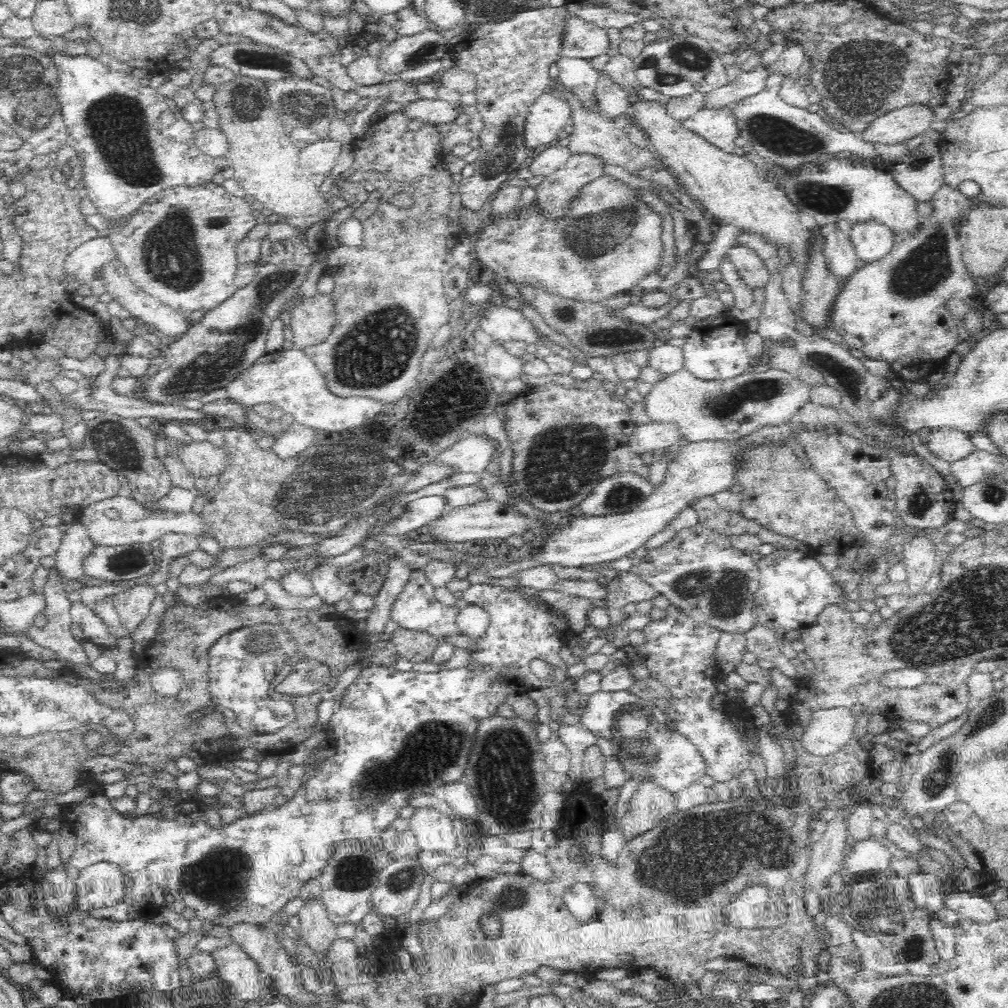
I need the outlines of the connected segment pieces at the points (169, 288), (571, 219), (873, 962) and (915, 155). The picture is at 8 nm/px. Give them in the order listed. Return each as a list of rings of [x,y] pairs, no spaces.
[[[213,181],[202,185],[171,187],[150,198],[120,230],[108,236],[116,259],[124,266],[127,278],[147,295],[176,312],[208,312],[228,300],[236,291],[235,275],[239,265],[236,247],[257,226],[251,206]]]
[[[609,175],[594,179],[580,190],[572,202],[570,213],[562,219],[538,216],[534,204],[512,212],[505,222],[492,223],[478,231],[475,238],[476,264],[488,268],[497,278],[520,285],[527,282],[538,288],[577,301],[600,303],[632,290],[638,282],[660,271],[664,242],[662,218],[651,206],[638,200],[637,191]]]
[[[852,929],[852,940],[861,951],[861,965],[866,972],[878,976],[894,977],[906,974],[906,965],[898,963],[886,944],[882,944],[878,935],[867,935]]]
[[[936,144],[914,148],[902,164],[889,166],[894,181],[916,203],[931,202],[934,194],[942,187],[940,154]]]

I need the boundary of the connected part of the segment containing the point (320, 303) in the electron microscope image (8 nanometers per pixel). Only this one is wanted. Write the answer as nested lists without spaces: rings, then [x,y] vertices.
[[[316,293],[298,300],[289,311],[290,327],[297,349],[324,342],[335,326],[335,308],[330,295]]]

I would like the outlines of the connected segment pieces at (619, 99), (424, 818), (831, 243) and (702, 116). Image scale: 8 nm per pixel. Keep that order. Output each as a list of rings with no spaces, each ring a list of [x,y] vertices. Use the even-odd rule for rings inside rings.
[[[605,69],[598,72],[597,88],[594,94],[596,104],[602,114],[608,118],[624,116],[631,107],[627,101],[627,91],[621,85],[616,83]]]
[[[420,808],[409,821],[409,829],[418,836],[418,846],[428,852],[456,854],[456,829],[452,818],[434,808]]]
[[[831,225],[824,230],[824,238],[822,251],[827,268],[842,282],[865,265],[858,259],[850,232],[842,232]]]
[[[729,106],[720,110],[701,109],[683,121],[681,127],[728,154],[744,154],[744,149],[734,143],[739,134],[737,124],[730,116]]]

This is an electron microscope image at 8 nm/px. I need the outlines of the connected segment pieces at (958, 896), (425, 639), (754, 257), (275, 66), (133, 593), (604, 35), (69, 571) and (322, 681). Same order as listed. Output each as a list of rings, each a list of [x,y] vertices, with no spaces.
[[[976,891],[950,892],[944,896],[943,906],[971,919],[974,924],[992,924],[1005,917],[1004,914],[1000,914],[999,905],[994,905]]]
[[[400,627],[390,636],[390,642],[394,644],[398,656],[412,662],[426,661],[434,652],[439,641],[430,634],[412,632]]]
[[[733,245],[727,251],[728,260],[732,262],[750,288],[764,288],[770,280],[770,272],[766,262],[758,254],[746,246]]]
[[[245,37],[240,38],[236,43],[220,45],[208,60],[210,65],[230,67],[230,70],[234,71],[237,76],[248,76],[262,81],[280,80],[289,76],[298,76],[304,79],[313,77],[309,66],[306,66],[306,63],[300,58],[283,50],[263,45],[261,42],[251,42]]]
[[[149,583],[138,584],[112,597],[121,625],[128,634],[134,634],[148,616],[156,591]]]
[[[569,14],[566,34],[562,42],[562,56],[592,60],[598,56],[609,56],[612,44],[607,29],[598,28]]]
[[[80,520],[67,525],[61,545],[56,552],[58,573],[65,580],[76,580],[84,575],[83,562],[94,550],[89,530]]]
[[[300,660],[294,666],[294,672],[276,686],[276,692],[290,696],[308,696],[328,684],[331,673],[328,667],[317,660]]]

